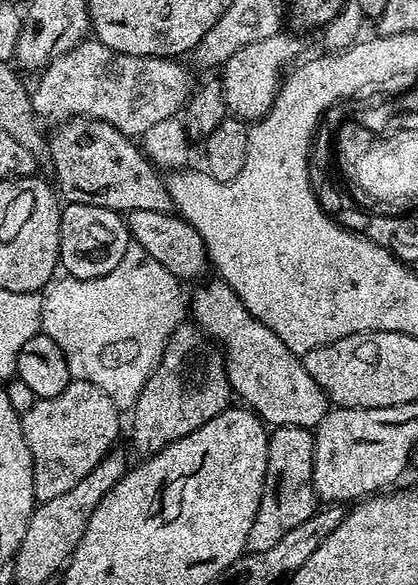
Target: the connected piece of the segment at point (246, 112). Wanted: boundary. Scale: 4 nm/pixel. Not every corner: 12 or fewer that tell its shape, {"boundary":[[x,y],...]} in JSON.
{"boundary":[[287,31],[234,51],[218,77],[233,118],[263,118],[301,56]]}

